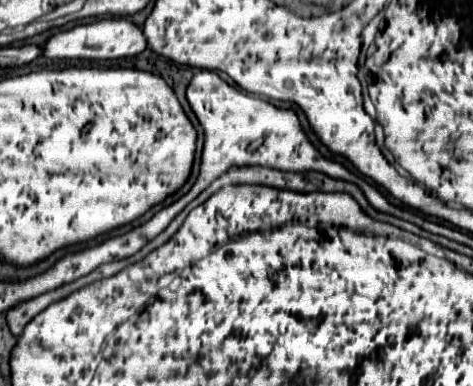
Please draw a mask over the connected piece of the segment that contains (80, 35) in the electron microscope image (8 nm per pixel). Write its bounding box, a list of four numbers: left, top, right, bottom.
[43,19,147,59]

